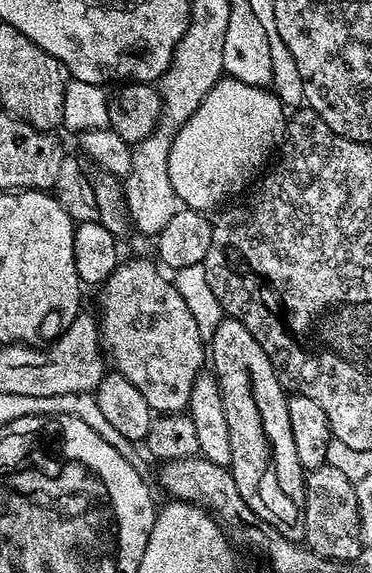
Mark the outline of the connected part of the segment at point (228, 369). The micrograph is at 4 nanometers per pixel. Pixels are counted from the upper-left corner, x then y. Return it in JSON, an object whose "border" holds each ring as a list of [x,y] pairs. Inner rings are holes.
{"border":[[[225,316],[215,328],[212,338],[208,339],[207,358],[223,396],[223,412],[227,412],[227,428],[231,428],[231,448],[235,449],[237,434],[241,436],[249,434],[249,436],[257,436],[255,442],[265,442],[265,456],[271,456],[271,484],[269,486],[265,486],[265,482],[259,484],[252,476],[246,482],[241,482],[241,456],[233,456],[231,469],[235,484],[239,488],[239,496],[243,496],[247,508],[251,508],[251,512],[255,512],[259,520],[271,524],[271,528],[275,528],[279,536],[285,536],[287,540],[298,544],[304,543],[307,471],[300,466],[299,472],[293,472],[293,478],[289,478],[289,482],[285,478],[285,486],[281,486],[279,478],[275,476],[275,446],[271,442],[271,436],[263,420],[263,414],[265,414],[269,428],[277,428],[277,432],[281,430],[283,434],[287,434],[289,444],[285,446],[285,440],[283,440],[281,448],[295,450],[295,440],[291,436],[291,416],[287,416],[289,403],[287,391],[277,379],[267,352],[259,348],[259,340],[255,340],[255,336],[251,336],[251,332],[247,332],[247,328],[239,324],[239,320]],[[259,408],[263,408],[261,414],[259,414]]]}

